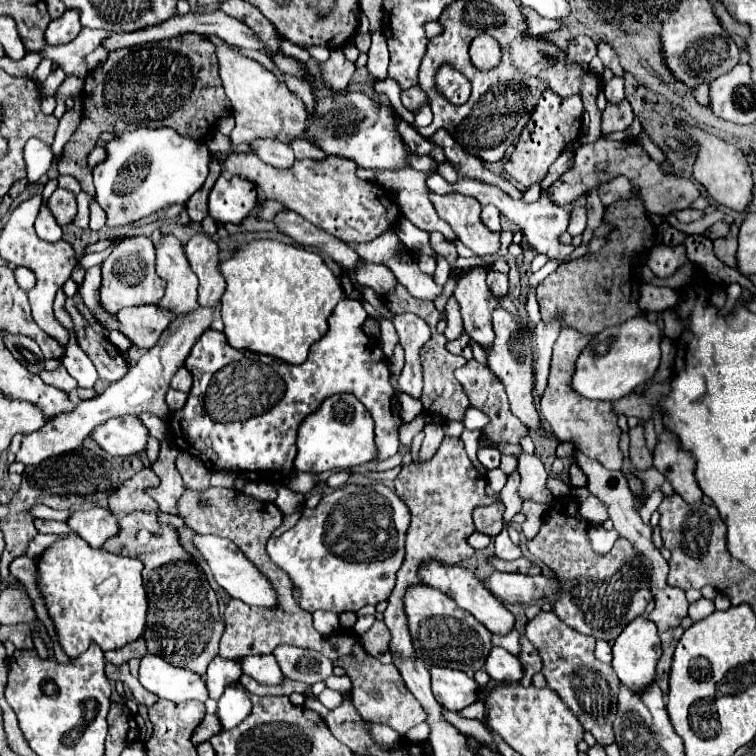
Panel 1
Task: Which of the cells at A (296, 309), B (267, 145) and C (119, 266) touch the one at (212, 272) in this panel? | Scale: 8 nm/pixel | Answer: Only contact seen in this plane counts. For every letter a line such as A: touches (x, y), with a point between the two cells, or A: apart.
A: touches (224, 279)
B: apart
C: apart

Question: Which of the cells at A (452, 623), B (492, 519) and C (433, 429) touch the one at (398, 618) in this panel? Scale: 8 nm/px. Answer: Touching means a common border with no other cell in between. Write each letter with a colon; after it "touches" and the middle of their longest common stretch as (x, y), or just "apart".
A: touches (407, 617)
B: touches (473, 511)
C: touches (434, 452)

